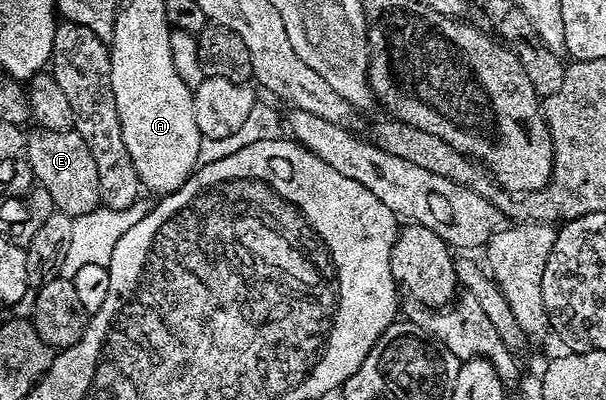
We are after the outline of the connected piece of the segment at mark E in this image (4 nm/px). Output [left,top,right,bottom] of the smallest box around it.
[27,126,100,218]

